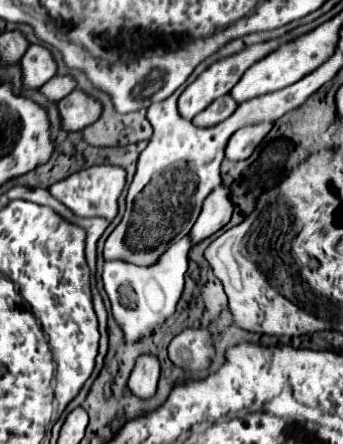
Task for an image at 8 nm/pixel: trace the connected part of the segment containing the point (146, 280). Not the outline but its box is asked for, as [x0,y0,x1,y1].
[103,237,189,343]

